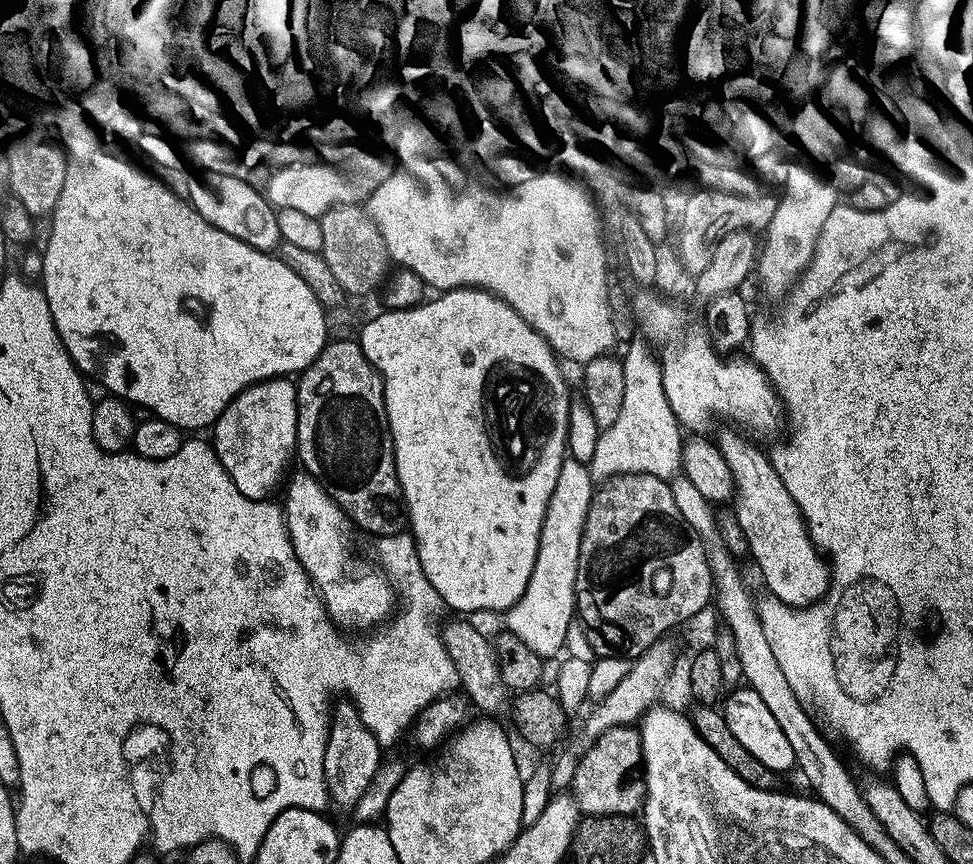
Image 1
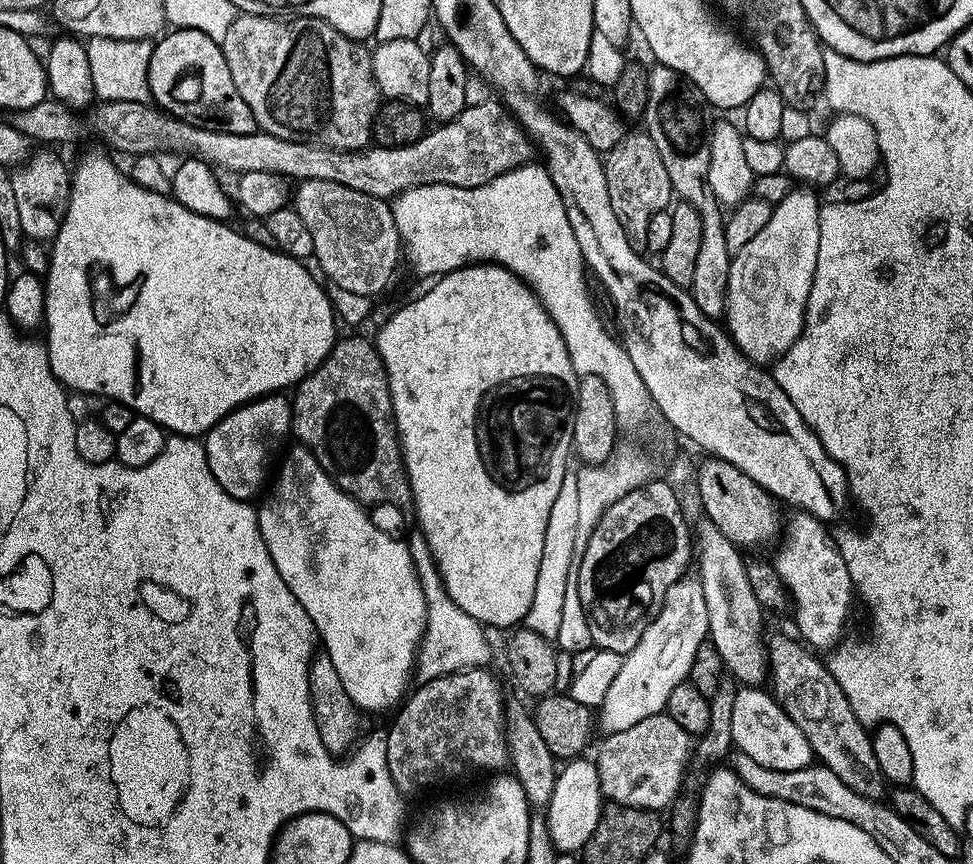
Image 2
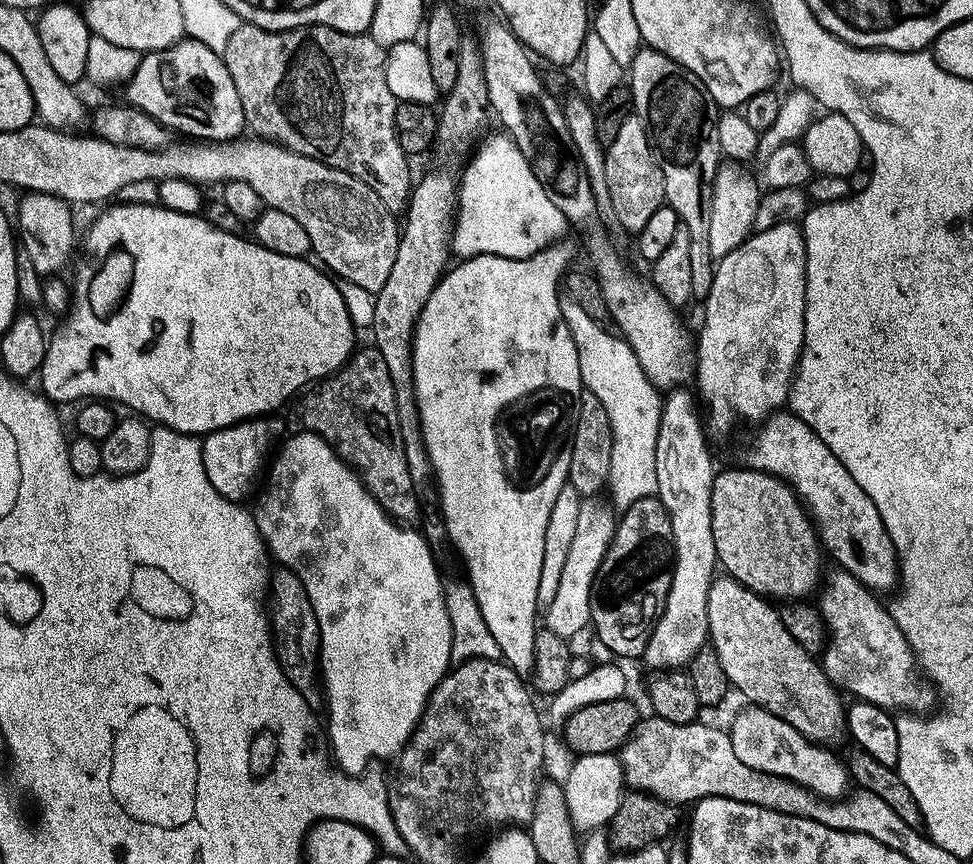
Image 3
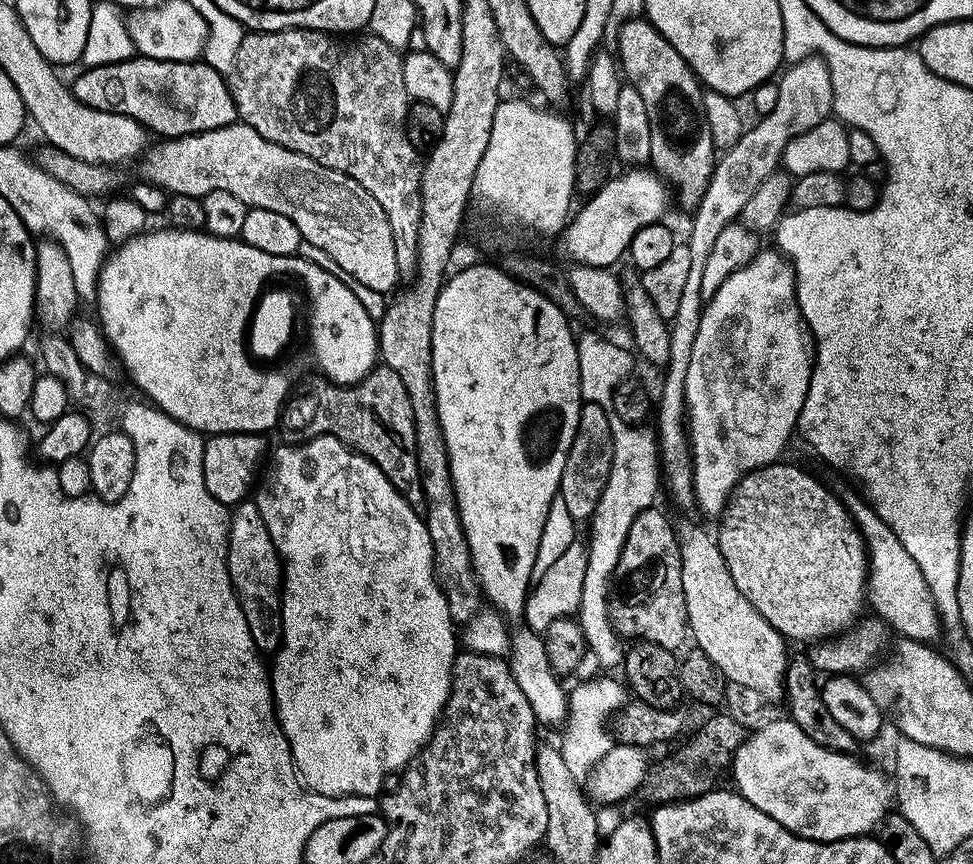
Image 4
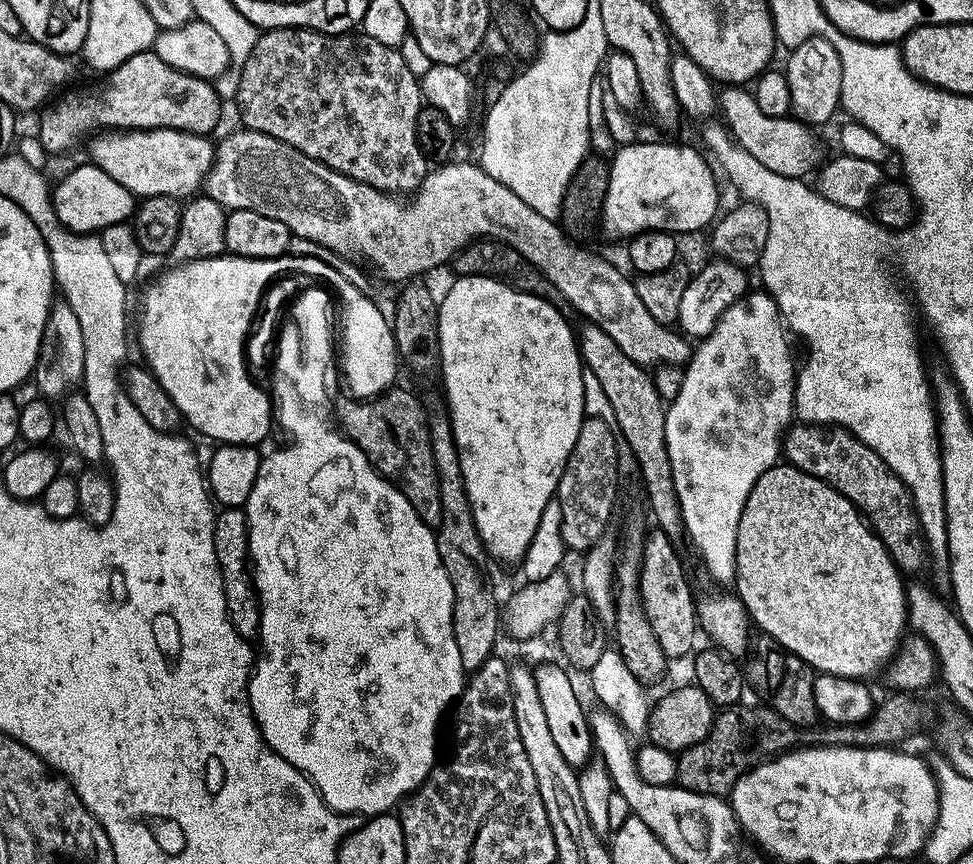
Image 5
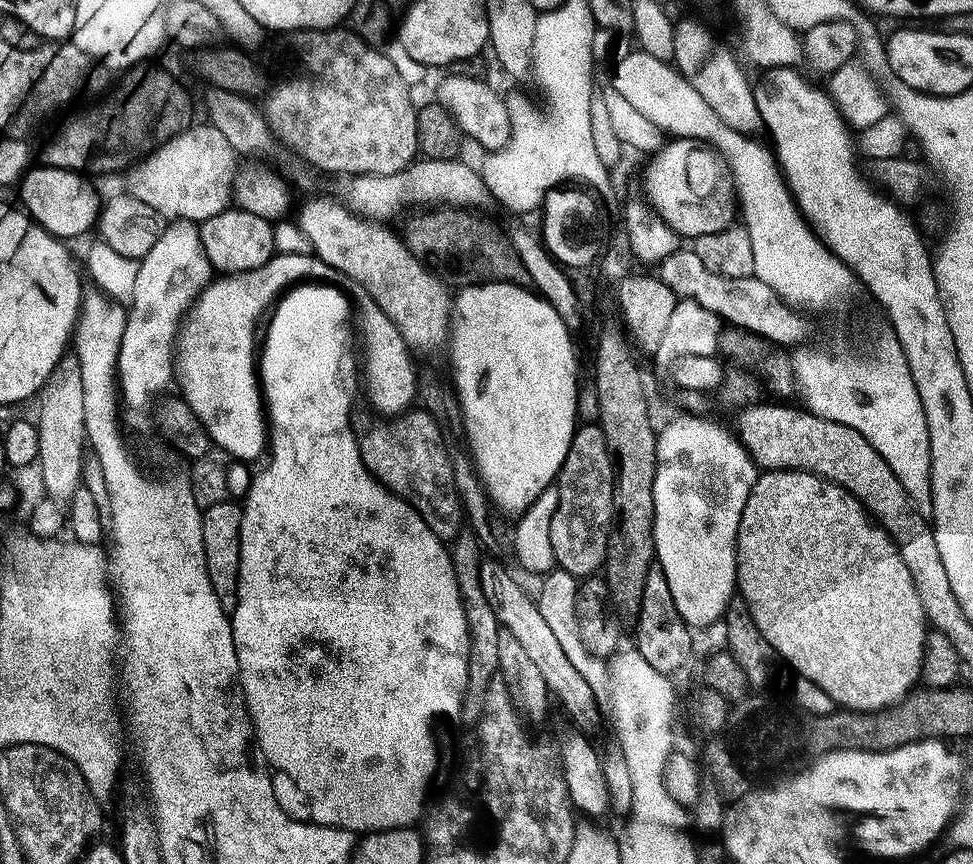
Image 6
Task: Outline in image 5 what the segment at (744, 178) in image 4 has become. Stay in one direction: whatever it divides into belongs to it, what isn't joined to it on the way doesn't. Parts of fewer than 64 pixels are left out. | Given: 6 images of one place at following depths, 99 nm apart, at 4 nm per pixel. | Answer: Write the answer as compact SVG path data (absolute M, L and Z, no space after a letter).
M812 36L787 55L788 65L783 65L782 71L790 90L791 115L809 126L826 123L835 114L836 108L838 112L841 107L842 62L838 58L838 50L834 50L826 38Z

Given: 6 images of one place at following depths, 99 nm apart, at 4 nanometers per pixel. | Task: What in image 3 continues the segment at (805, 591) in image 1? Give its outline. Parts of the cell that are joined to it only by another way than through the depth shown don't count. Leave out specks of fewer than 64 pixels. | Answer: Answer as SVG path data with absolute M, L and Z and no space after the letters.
M843 570L835 571L829 576L827 573L819 589L818 609L830 637L822 652L824 673L837 689L848 691L856 700L865 700L889 710L929 713L935 707L938 693L931 683L922 679L916 653L910 642L906 642L898 622L894 622L891 611L885 605L883 608L881 597L858 578Z

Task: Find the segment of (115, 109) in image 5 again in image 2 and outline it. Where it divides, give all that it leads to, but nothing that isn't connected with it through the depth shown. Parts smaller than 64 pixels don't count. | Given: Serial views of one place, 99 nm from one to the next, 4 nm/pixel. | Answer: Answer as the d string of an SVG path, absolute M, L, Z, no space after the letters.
M168 30L155 41L148 67L148 90L156 108L188 124L236 135L257 131L250 106L242 102L238 86L230 78L221 41L202 34L202 30Z

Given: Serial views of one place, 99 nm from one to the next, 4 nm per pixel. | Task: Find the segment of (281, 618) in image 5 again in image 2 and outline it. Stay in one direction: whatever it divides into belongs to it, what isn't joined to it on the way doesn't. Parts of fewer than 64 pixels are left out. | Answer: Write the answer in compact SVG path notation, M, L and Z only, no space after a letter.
M295 446L288 452L288 457L280 464L276 472L276 481L267 489L268 497L256 508L258 526L262 534L262 542L266 542L266 550L270 550L270 558L274 566L278 566L278 574L282 574L282 582L290 586L290 594L302 602L302 610L310 614L310 622L314 622L316 634L323 651L327 652L330 662L334 662L334 670L338 678L342 678L342 686L346 686L346 694L351 698L361 713L384 712L387 708L395 709L405 699L409 691L408 683L414 680L416 666L416 653L420 651L420 640L424 636L424 627L427 625L427 604L422 594L422 586L416 576L415 564L411 558L409 545L402 539L395 540L388 532L383 532L370 517L367 516L365 505L355 500L350 494L346 494L335 482L322 470L318 458L309 448Z

